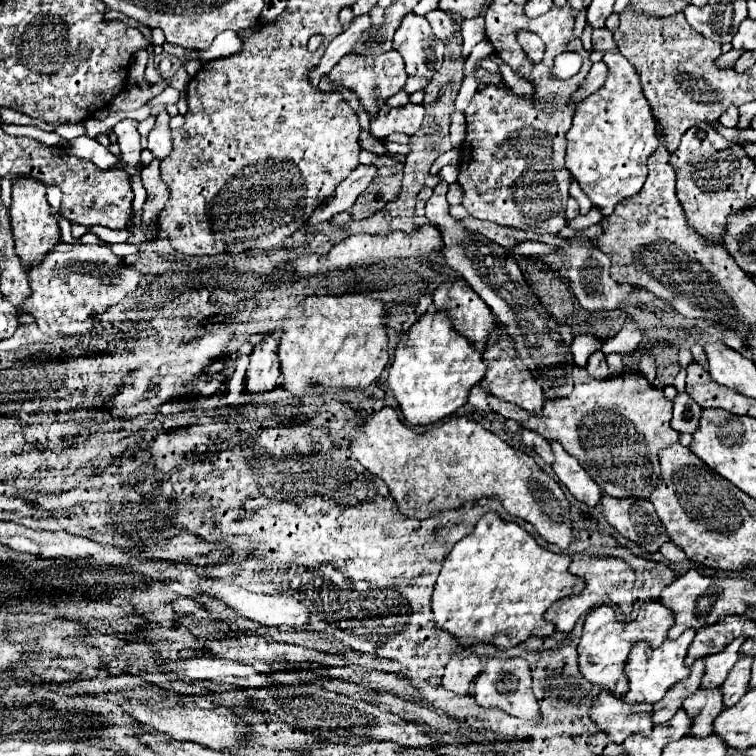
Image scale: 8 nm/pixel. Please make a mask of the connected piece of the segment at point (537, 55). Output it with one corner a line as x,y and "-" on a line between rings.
519,32
519,44
521,48
527,52
527,56
533,60
533,62
541,62
543,58
543,52
545,52
545,44
543,40
539,40
535,34
531,32

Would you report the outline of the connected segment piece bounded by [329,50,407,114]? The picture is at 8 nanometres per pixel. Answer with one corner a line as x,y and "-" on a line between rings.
391,50
391,52
383,52
377,56
365,56
365,54
357,54
357,52
349,52
345,54
339,64
329,72
329,78
333,82
339,82
343,86
347,86
349,90
353,90
359,96
359,102
363,104
363,108
369,114
375,114
379,110
379,104
375,100
375,96
379,96
381,100
387,100
389,96
397,94
407,80
407,72
403,68
403,58
399,56
399,52

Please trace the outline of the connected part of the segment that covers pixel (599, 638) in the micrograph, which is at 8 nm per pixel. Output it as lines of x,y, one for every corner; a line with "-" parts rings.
659,600
643,602
641,612
637,616
637,620
633,620
633,622
617,622
613,608
607,604
591,610
591,614
585,620
581,642
579,642
581,674
589,682
599,684
601,688
607,688
609,692
613,692
617,696
625,694
627,692
627,676
623,672
623,664
627,662
627,654
639,640
647,640
653,648
663,644
673,622
675,622
675,616
671,616
671,608
667,608
665,604
659,604

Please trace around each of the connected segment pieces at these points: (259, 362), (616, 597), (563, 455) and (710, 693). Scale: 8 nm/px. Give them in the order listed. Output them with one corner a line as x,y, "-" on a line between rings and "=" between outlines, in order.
265,334
263,340
255,346
251,354
251,364
245,376
245,390
249,392
265,392
273,390
281,380
279,358
277,358
277,336
=
581,556
571,562
569,572
585,578
585,592
601,592
609,604
617,604
625,614
631,614
635,572
627,562
611,556
=
549,442
553,456
555,456
555,464
553,464
553,472
557,474
557,478
565,484
565,488
579,500
585,502
589,506
599,506
599,498
601,498
601,488
591,480
591,476
583,470
583,466
569,456
563,446
559,442
=
699,688
695,694
691,694
689,698
685,698
683,708
687,710
687,714
691,716
693,724
691,724
691,736
709,736
713,734
713,720
721,714
723,706
723,696
721,696
721,688

